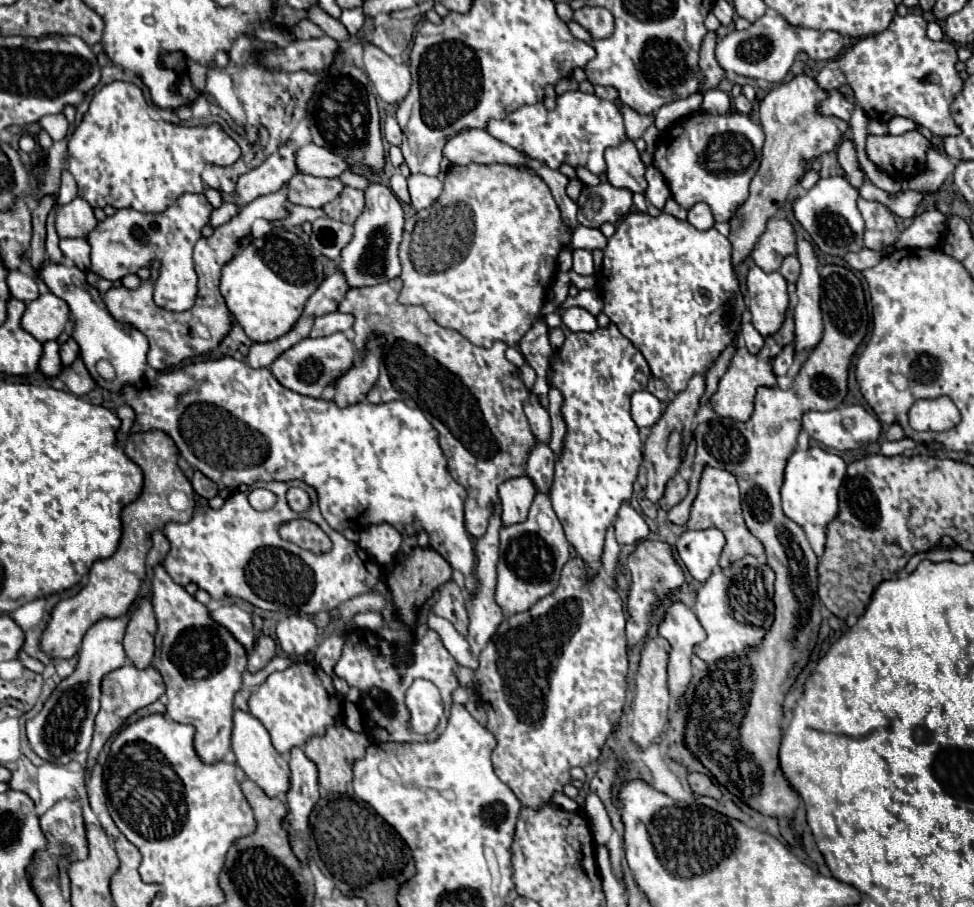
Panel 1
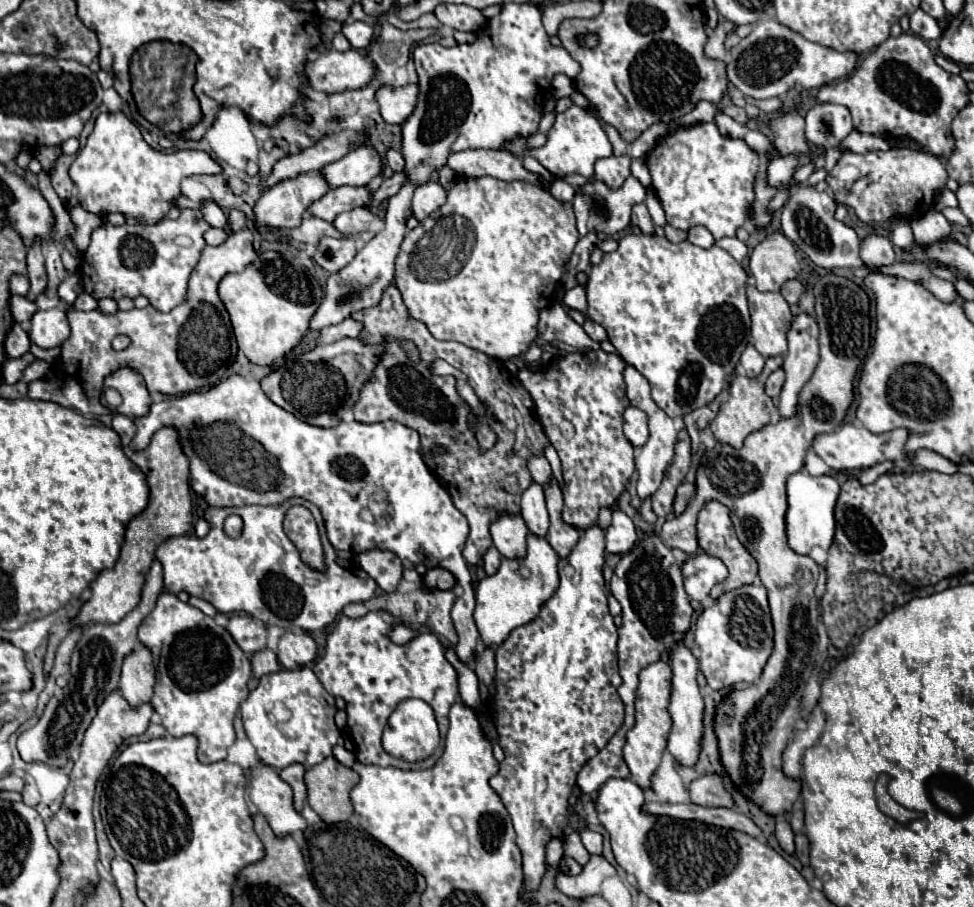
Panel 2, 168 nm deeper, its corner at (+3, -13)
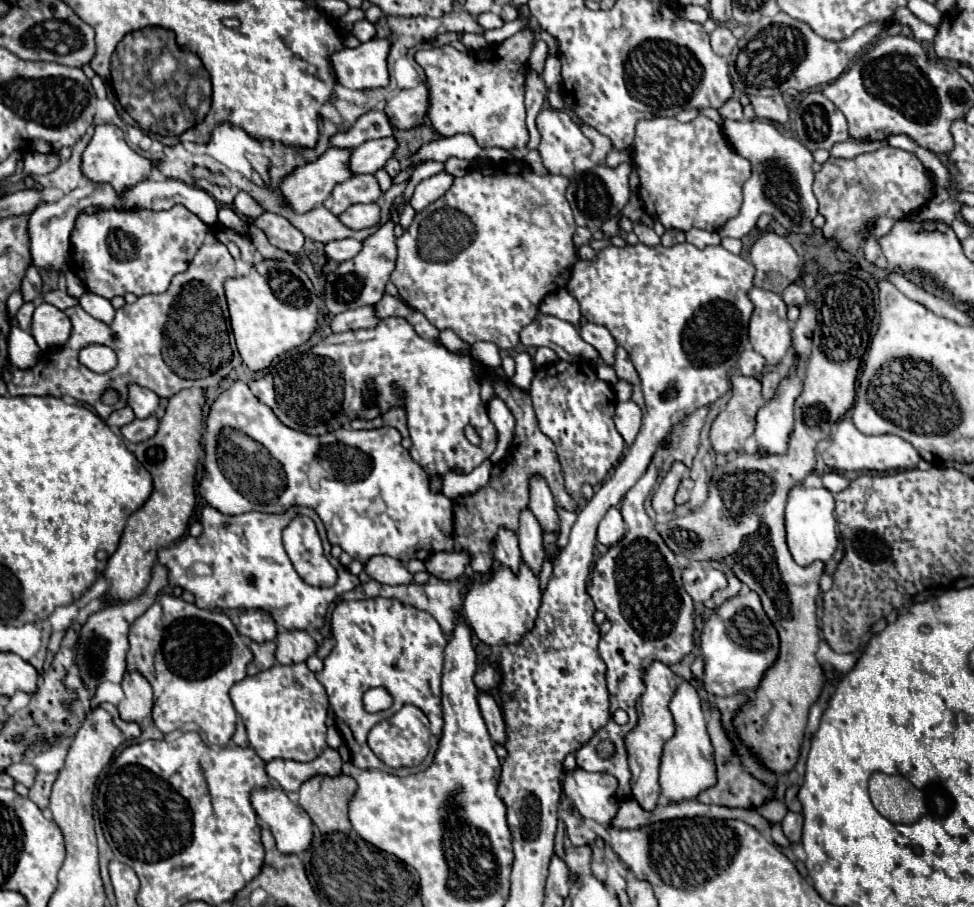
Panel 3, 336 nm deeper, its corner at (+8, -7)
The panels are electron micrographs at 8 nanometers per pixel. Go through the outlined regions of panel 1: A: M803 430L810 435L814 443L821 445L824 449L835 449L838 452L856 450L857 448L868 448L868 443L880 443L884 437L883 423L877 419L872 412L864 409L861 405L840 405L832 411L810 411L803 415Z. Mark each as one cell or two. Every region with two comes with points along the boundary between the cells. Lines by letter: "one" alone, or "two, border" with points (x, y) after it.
A: one

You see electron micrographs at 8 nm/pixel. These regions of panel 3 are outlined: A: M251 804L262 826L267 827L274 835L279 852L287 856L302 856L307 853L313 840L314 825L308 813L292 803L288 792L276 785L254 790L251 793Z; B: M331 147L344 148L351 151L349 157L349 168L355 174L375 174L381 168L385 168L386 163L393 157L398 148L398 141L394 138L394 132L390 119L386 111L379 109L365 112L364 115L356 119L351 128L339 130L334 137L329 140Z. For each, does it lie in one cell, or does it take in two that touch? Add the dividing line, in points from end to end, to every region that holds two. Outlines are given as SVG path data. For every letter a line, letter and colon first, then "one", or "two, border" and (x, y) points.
A: one
B: two, border (393, 135), (368, 139), (350, 150)

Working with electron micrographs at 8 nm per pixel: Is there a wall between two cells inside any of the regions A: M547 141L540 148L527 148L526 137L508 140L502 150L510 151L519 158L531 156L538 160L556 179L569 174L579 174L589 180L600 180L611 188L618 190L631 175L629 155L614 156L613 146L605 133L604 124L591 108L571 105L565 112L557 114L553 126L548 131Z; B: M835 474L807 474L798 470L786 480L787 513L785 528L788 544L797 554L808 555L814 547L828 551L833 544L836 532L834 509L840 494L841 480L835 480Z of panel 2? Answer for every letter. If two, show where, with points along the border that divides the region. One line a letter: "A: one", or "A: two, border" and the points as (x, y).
A: two, border (613, 155), (601, 157), (594, 164), (593, 179)
B: one

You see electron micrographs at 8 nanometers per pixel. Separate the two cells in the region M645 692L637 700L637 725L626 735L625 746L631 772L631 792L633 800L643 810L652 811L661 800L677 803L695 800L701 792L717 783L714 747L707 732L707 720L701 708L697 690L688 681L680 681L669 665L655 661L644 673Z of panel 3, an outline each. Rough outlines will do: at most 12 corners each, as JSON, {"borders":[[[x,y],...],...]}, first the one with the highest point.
{"borders":[[[655,661],[644,673],[637,725],[626,735],[633,800],[661,804],[659,766],[676,733],[669,704],[679,677]],[[681,681],[669,704],[660,794],[695,800],[717,783],[701,699]]]}

